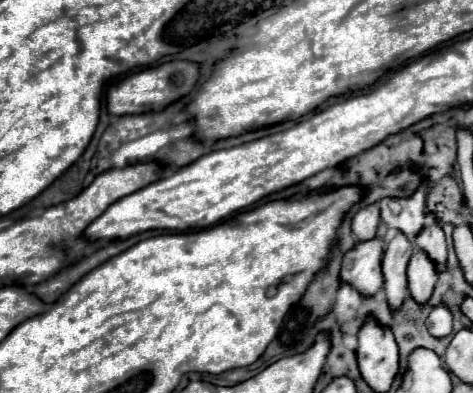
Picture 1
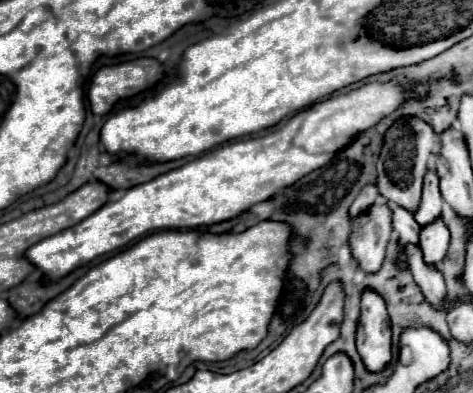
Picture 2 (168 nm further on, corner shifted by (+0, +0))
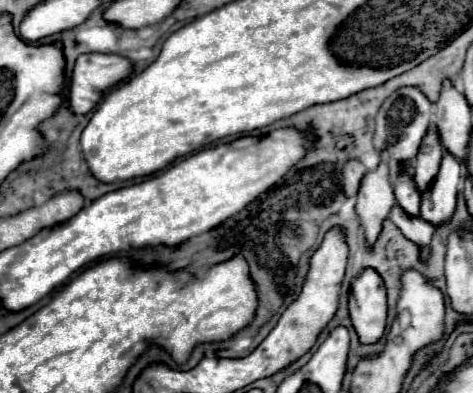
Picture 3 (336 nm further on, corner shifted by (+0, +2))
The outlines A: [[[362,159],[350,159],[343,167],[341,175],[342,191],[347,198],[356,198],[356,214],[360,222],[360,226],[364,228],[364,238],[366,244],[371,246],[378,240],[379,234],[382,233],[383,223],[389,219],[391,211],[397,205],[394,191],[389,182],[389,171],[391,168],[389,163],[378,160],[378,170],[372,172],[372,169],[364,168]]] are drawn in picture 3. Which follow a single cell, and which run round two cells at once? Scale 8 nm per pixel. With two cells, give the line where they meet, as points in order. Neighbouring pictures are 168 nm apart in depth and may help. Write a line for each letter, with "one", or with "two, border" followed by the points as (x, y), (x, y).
A: two, border (368, 169), (362, 176), (356, 197)

